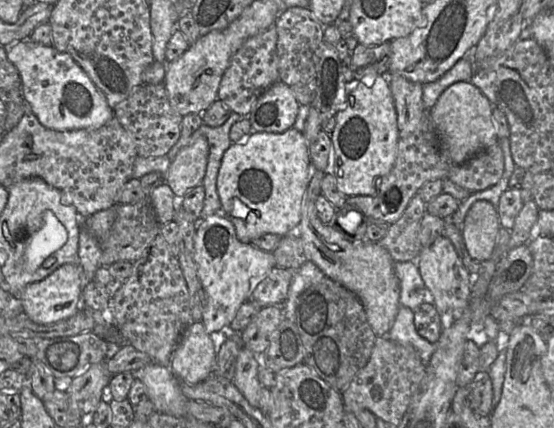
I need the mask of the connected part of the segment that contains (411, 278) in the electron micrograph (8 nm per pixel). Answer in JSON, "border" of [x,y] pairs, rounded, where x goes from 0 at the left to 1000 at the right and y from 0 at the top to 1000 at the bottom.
{"border":[[[744,610],[713,612],[711,636],[720,654],[722,715],[749,727],[762,708],[778,703],[756,626]]]}

